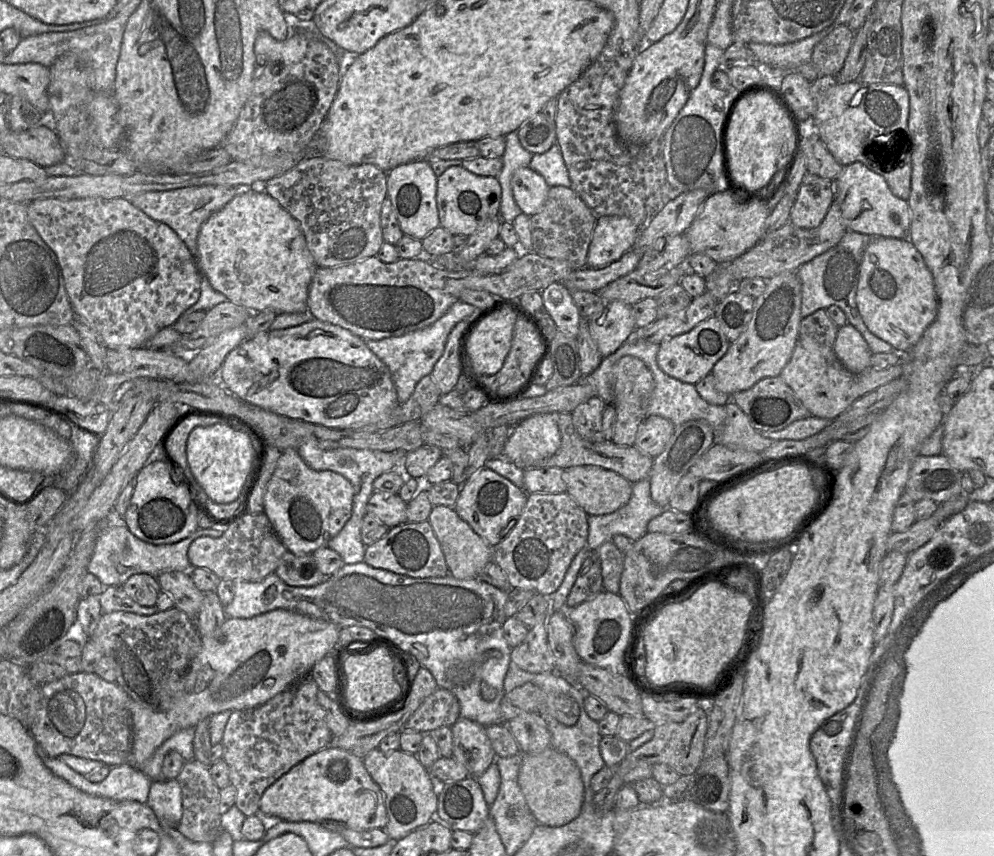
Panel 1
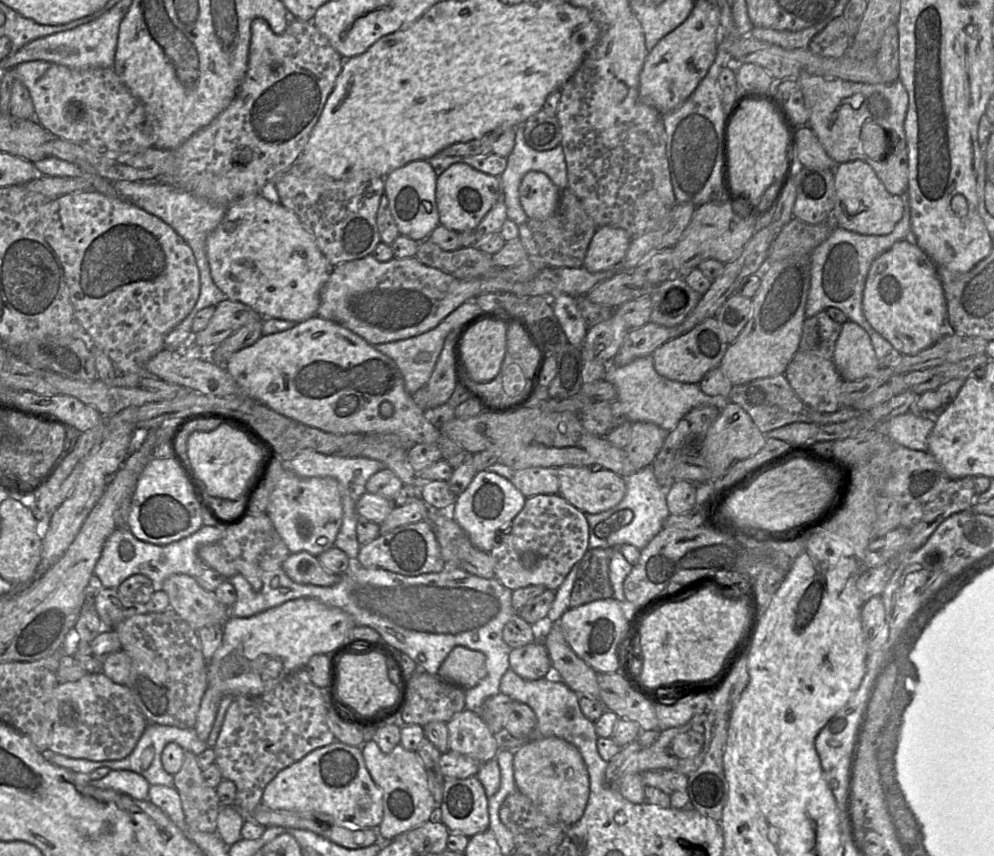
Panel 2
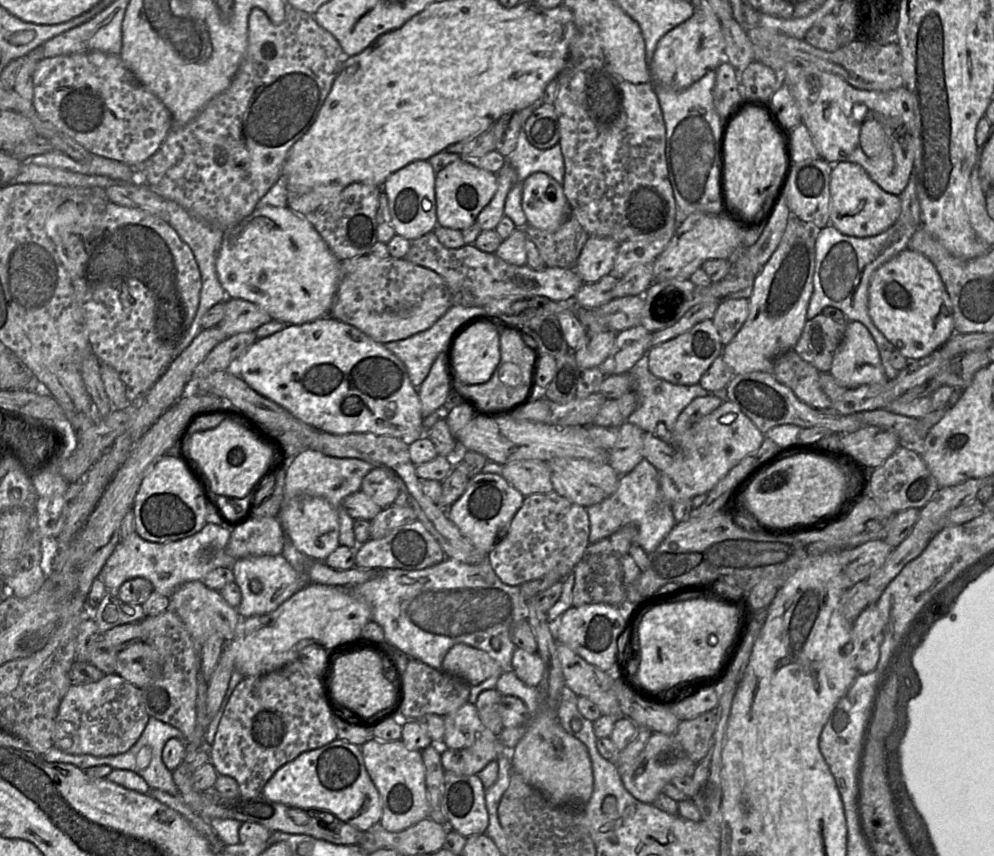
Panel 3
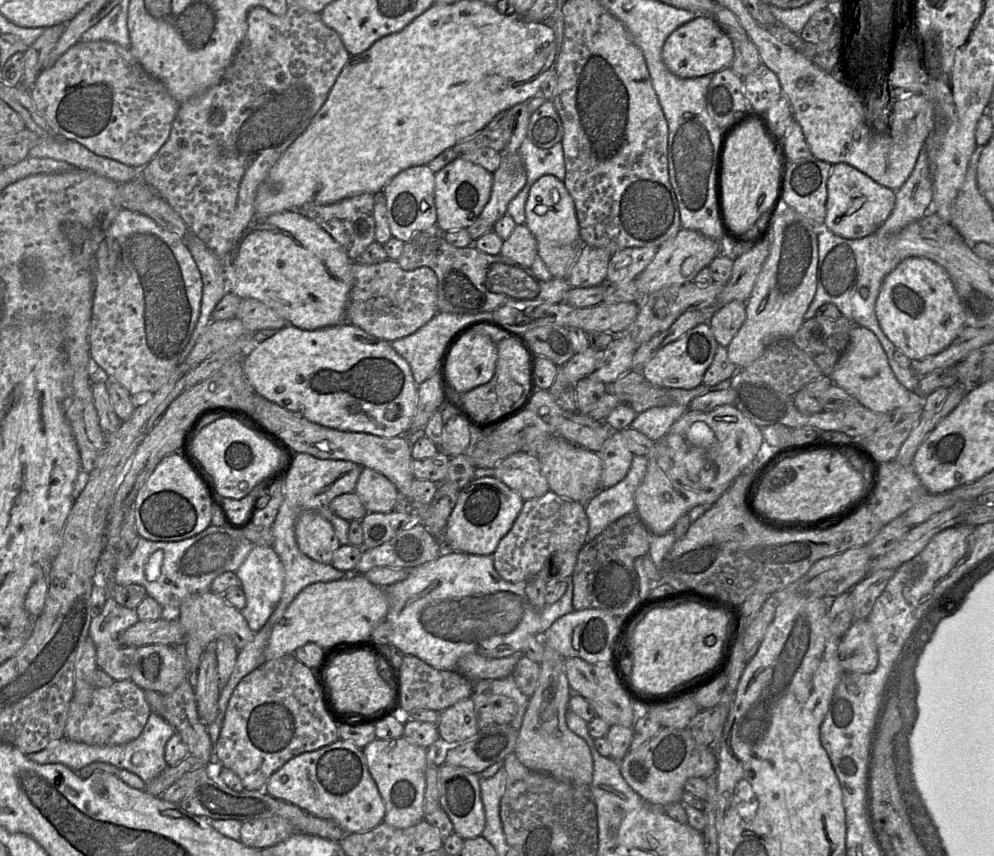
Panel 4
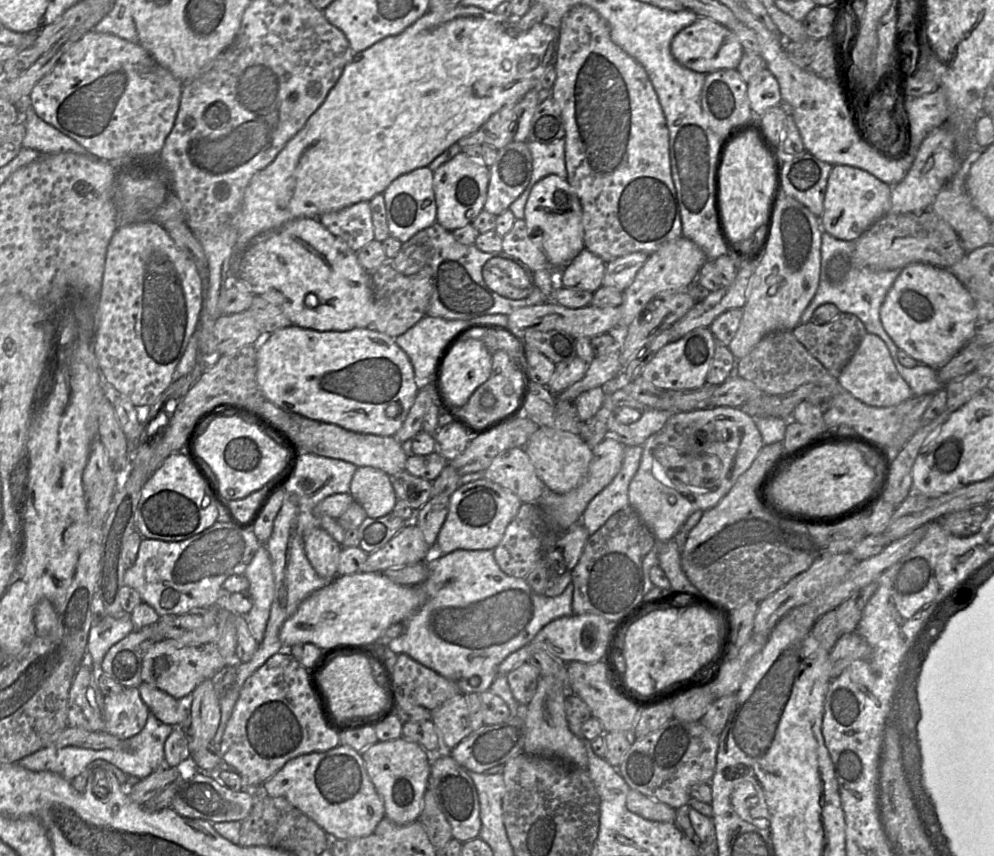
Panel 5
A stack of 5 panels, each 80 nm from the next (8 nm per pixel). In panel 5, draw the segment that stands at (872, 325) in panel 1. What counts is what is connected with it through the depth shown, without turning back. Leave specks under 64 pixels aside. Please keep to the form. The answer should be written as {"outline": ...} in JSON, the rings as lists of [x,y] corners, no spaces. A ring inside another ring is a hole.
{"outline":[[[917,262],[900,270],[880,308],[880,320],[899,349],[913,357],[919,365],[938,370],[973,340],[977,329],[978,310],[970,291],[948,269]]]}

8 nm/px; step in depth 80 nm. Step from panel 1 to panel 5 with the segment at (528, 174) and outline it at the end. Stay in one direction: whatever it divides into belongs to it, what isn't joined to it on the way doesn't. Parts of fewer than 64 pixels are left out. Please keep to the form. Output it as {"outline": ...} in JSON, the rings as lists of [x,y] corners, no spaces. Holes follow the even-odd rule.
{"outline":[[[555,174],[540,179],[532,188],[524,209],[527,230],[543,251],[548,267],[563,269],[585,248],[580,200],[567,180]]]}

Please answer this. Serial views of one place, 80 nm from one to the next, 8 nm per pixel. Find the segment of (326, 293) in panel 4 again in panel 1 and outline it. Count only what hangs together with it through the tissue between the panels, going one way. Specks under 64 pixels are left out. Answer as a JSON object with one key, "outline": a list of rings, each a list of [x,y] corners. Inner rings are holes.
{"outline":[[[249,190],[235,196],[201,226],[197,239],[197,266],[212,287],[231,302],[249,311],[271,309],[276,313],[308,311],[309,286],[317,268],[299,222],[266,192]]]}

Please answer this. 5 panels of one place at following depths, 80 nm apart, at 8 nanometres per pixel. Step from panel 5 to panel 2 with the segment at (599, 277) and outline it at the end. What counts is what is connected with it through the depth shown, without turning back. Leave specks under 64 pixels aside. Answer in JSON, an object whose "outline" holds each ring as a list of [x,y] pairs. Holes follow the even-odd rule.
{"outline":[[[598,227],[588,245],[583,267],[589,272],[600,272],[620,266],[630,241],[630,235],[622,228]]]}

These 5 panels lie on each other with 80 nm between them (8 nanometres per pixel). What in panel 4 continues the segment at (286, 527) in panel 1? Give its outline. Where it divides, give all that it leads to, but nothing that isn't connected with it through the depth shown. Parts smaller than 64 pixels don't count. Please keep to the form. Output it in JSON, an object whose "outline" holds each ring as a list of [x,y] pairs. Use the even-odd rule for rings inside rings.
{"outline":[[[305,511],[297,518],[295,537],[299,549],[306,556],[320,563],[331,563],[334,552],[340,547],[332,524],[314,511]]]}

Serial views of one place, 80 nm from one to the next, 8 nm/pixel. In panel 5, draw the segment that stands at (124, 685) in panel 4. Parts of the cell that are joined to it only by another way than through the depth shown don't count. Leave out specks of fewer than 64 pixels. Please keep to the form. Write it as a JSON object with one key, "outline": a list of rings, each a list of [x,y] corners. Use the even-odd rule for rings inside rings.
{"outline":[[[125,687],[120,693],[104,698],[104,732],[119,739],[131,738],[144,728],[150,711],[143,702],[138,688]]]}

